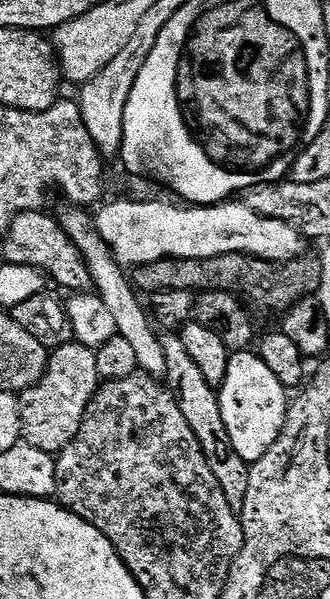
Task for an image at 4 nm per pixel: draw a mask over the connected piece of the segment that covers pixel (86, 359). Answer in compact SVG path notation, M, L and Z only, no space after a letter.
M76 342L52 349L45 377L34 388L20 393L24 443L44 452L60 454L79 434L87 406L99 387L97 354Z

